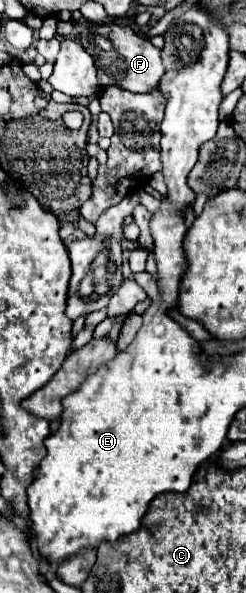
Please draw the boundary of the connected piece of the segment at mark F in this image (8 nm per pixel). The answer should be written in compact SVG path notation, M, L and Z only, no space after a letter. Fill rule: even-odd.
M112 22L82 26L80 44L94 58L98 68L98 82L102 88L120 86L122 90L144 94L156 90L166 72L162 64L162 52L154 48L150 40L136 34L130 26L116 26Z

